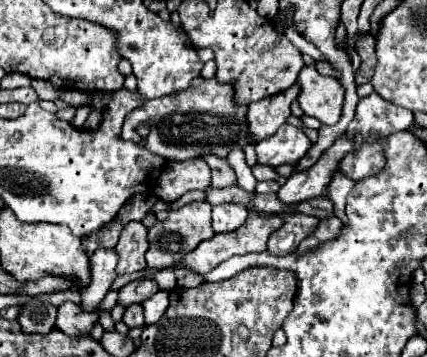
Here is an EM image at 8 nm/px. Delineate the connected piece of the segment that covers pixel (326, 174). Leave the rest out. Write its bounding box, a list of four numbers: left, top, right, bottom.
[278,138,350,206]

